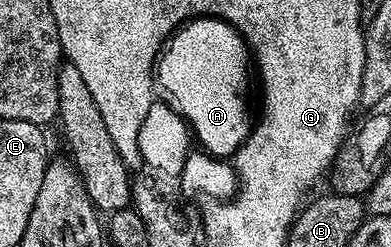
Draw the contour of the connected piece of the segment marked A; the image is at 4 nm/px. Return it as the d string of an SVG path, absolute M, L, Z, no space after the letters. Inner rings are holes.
M196 18L185 23L169 39L161 52L156 69L158 85L165 88L173 98L172 103L188 124L194 137L201 142L200 147L215 157L229 158L236 154L252 130L249 122L247 92L249 90L249 70L251 74L251 54L233 26L218 18Z

